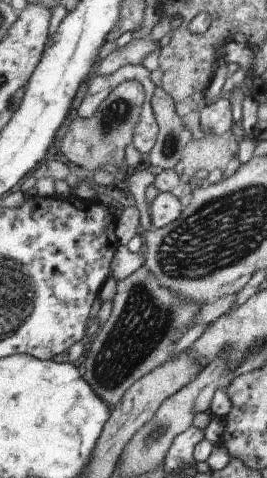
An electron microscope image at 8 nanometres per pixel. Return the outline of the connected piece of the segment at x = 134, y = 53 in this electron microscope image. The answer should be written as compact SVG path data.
M149 36L145 39L131 39L125 46L113 50L97 62L95 72L101 76L110 75L122 66L139 65L148 53L157 52L153 50L156 46L158 46L158 42L151 43Z

